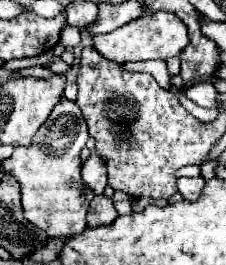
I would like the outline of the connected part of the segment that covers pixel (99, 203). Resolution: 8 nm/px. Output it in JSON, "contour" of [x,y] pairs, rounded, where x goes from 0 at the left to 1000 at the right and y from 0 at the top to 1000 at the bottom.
{"contour":[[[425,736],[398,758],[398,789],[389,789],[389,857],[451,857],[451,849],[487,849],[513,826],[513,789],[496,774],[496,751],[469,736]]]}

